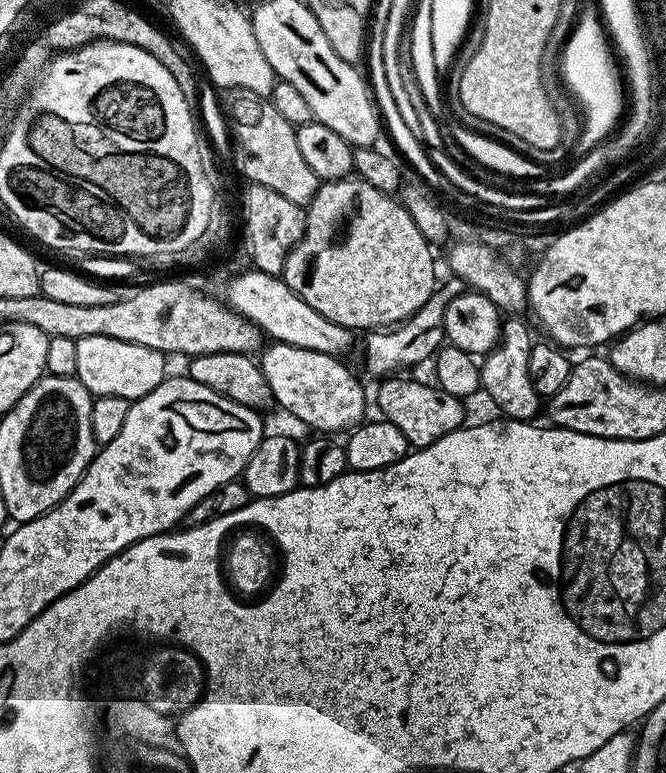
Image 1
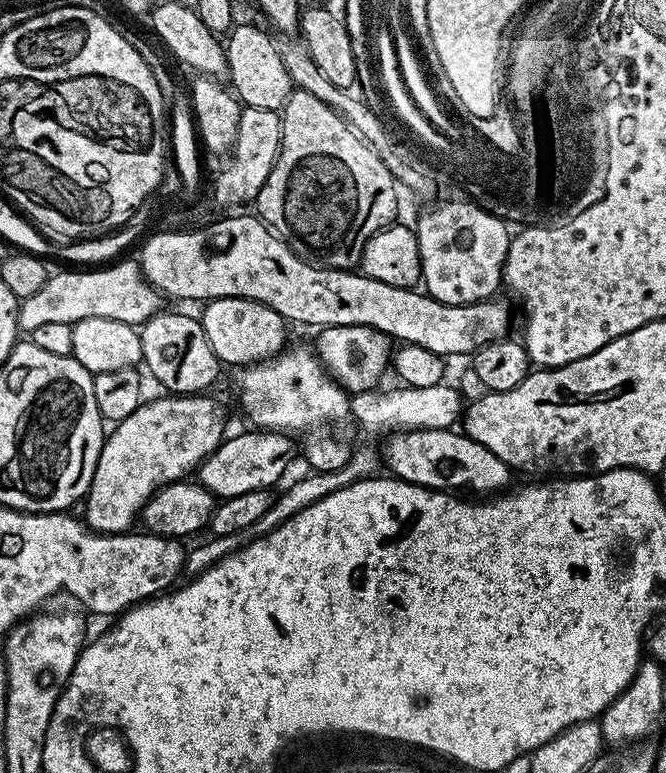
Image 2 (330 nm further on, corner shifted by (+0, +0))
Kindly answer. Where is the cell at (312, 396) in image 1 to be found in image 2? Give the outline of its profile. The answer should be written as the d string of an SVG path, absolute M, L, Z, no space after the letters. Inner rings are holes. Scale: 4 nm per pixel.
M227 296L207 301L203 308L204 316L199 317L199 322L206 330L206 338L210 338L210 346L214 346L214 354L220 359L221 365L262 364L284 351L284 339L288 336L284 329L286 321L277 312L270 310L270 306L241 296Z

